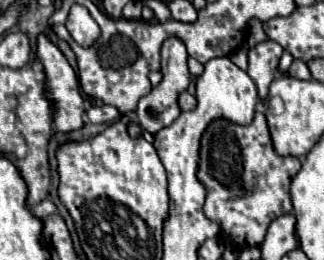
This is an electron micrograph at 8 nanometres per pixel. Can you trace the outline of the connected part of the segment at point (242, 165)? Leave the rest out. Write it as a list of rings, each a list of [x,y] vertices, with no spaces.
[[[258,103],[254,121],[250,125],[238,125],[228,119],[214,119],[202,139],[200,139],[200,163],[198,163],[198,181],[206,187],[206,195],[212,199],[248,199],[256,191],[268,191],[272,207],[284,207],[292,211],[290,203],[290,181],[300,171],[300,161],[296,157],[280,157],[274,153],[270,133],[264,117],[266,105]]]

